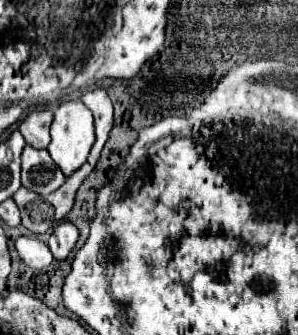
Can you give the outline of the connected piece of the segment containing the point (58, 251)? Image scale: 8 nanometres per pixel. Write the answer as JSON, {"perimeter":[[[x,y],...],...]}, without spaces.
{"perimeter":[[[64,220],[62,224],[56,224],[56,228],[52,230],[52,234],[48,238],[48,246],[50,246],[54,258],[62,260],[76,246],[76,240],[78,240],[78,228],[72,222]]]}

